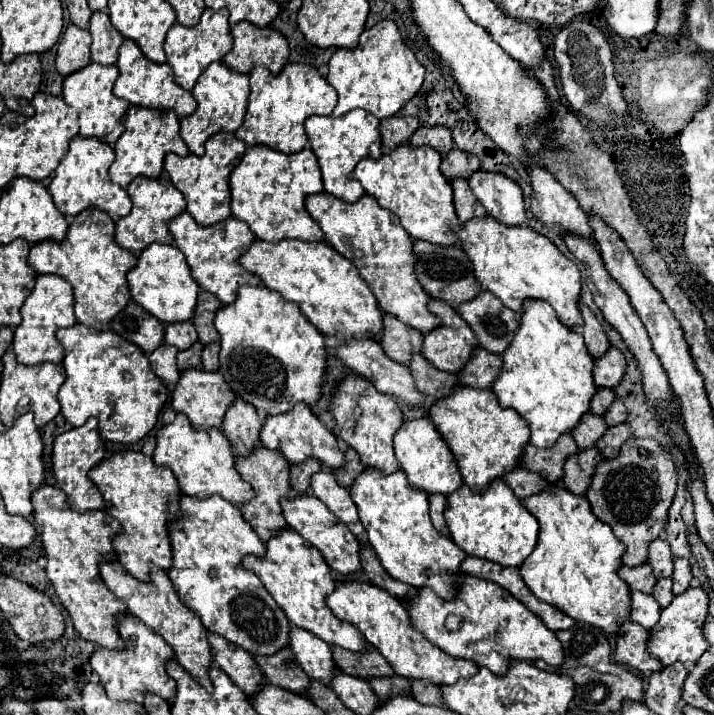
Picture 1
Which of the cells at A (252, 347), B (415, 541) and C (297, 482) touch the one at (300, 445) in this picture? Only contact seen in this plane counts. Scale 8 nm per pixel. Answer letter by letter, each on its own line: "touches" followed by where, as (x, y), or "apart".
A: touches (288, 410)
B: apart
C: touches (307, 458)

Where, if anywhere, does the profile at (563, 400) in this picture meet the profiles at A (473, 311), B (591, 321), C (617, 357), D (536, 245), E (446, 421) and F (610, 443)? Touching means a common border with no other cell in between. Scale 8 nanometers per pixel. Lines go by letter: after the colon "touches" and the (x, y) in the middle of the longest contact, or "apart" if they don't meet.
A: touches (512, 335)
B: touches (583, 341)
C: touches (592, 373)
D: touches (548, 304)
E: touches (514, 410)
F: apart

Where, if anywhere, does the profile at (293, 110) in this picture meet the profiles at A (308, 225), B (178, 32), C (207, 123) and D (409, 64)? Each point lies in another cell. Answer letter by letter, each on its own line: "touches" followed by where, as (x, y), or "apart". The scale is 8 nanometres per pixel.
A: touches (278, 150)
B: apart
C: touches (246, 105)
D: touches (336, 92)

